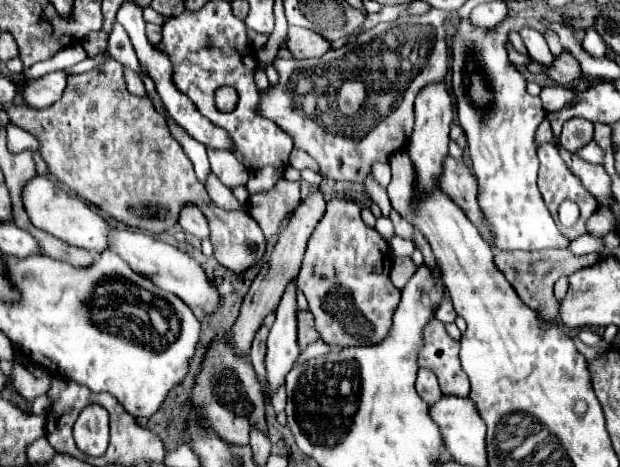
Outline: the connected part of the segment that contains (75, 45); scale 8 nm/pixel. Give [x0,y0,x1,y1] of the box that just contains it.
[22,42,86,78]

